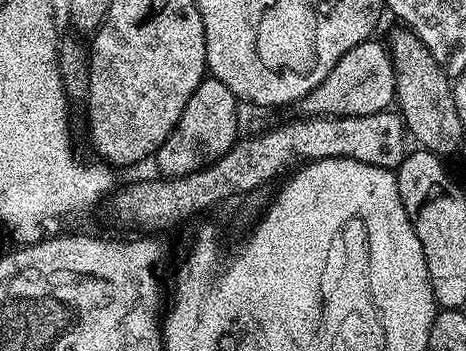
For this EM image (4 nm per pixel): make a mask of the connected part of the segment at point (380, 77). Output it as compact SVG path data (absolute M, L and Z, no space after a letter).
M370 39L351 47L351 51L331 67L331 75L299 102L299 109L307 117L375 115L386 112L394 104L396 95L395 67L388 48L377 39Z

